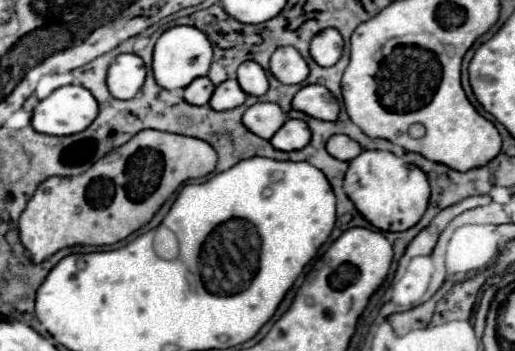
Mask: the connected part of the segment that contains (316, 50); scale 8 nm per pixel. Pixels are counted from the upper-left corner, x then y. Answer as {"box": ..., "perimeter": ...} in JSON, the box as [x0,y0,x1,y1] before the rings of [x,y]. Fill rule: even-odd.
{"box":[310,28,344,68],"perimeter":[[[326,28],[318,36],[312,38],[310,56],[314,58],[314,62],[318,66],[328,68],[328,66],[334,66],[340,60],[342,48],[344,48],[342,36],[334,28]]]}

